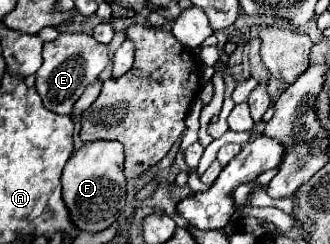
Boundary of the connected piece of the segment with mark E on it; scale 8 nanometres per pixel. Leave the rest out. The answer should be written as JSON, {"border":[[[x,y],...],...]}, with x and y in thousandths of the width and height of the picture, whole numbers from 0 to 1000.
{"border":[[[179,135],[167,168],[142,168],[130,184],[130,266],[106,299],[106,365],[130,406],[130,430],[185,471],[209,471],[221,455],[221,422],[264,365],[264,348],[288,340],[306,291],[330,266],[330,184],[288,168],[264,135]]]}

